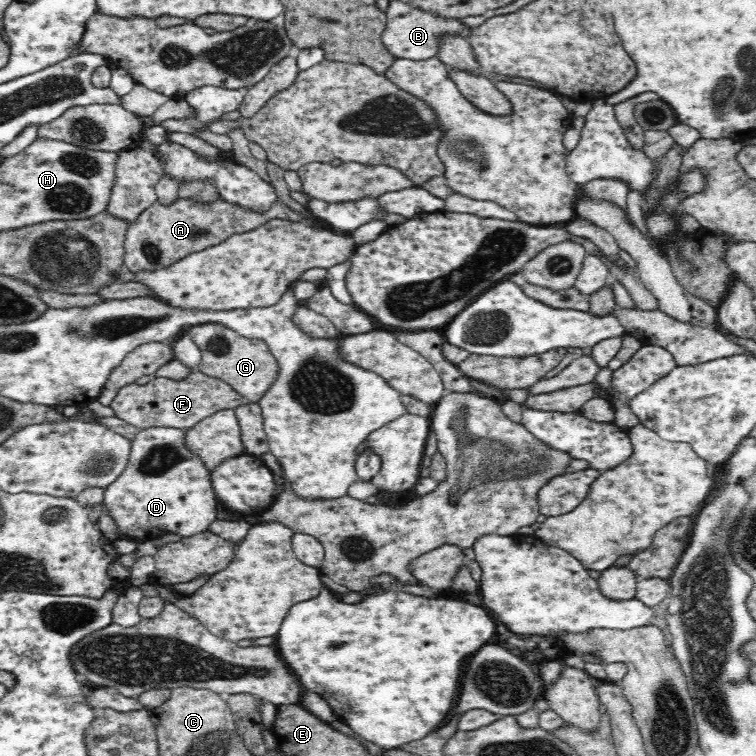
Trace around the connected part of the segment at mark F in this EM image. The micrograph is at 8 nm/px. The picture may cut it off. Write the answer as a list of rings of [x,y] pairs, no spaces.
[[[195,370],[186,375],[184,380],[156,377],[144,386],[128,384],[118,390],[110,408],[116,417],[138,429],[154,426],[189,429],[220,410],[235,410],[244,404],[247,404],[247,399],[231,388],[230,384]]]

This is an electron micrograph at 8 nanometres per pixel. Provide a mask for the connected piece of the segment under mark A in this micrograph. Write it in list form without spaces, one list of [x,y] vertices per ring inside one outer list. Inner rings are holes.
[[[220,196],[207,203],[178,198],[166,206],[156,201],[129,224],[125,234],[123,264],[132,272],[166,268],[189,254],[217,245],[233,234],[250,232],[272,219],[300,222],[303,217],[280,200],[274,201],[263,213],[234,205]]]

